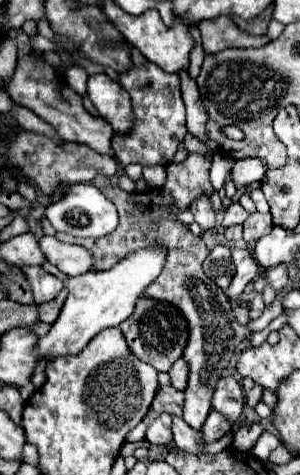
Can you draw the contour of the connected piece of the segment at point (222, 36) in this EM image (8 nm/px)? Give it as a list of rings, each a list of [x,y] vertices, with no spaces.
[[[232,17],[202,21],[198,29],[202,33],[204,53],[218,53],[228,47],[264,47],[266,43],[270,43],[268,37],[256,37],[240,31]]]

